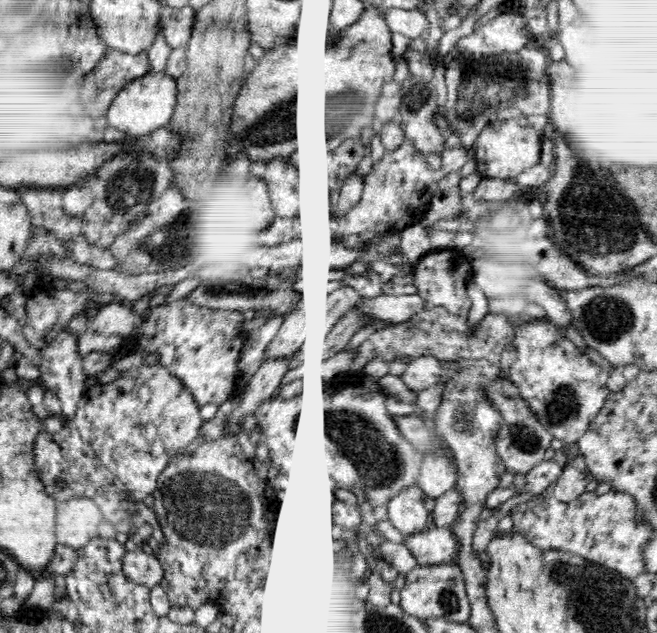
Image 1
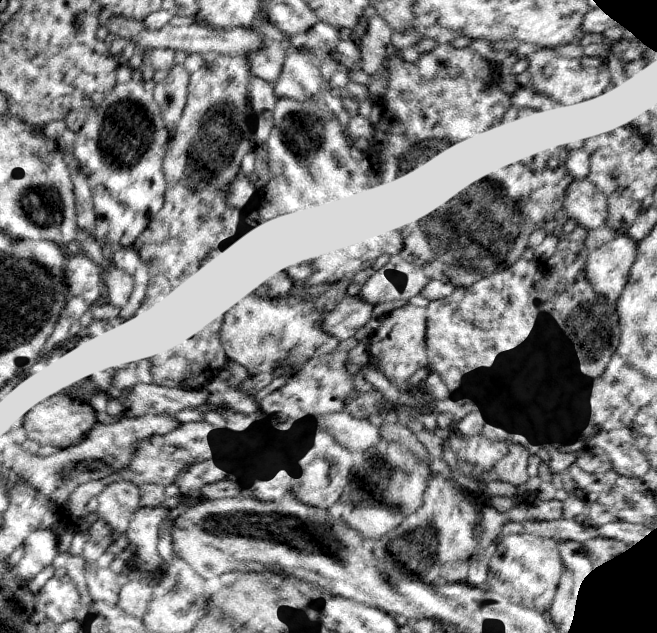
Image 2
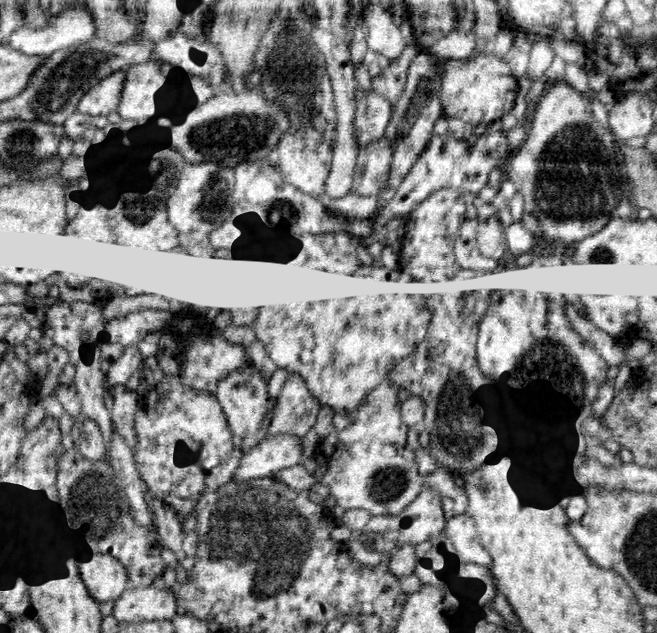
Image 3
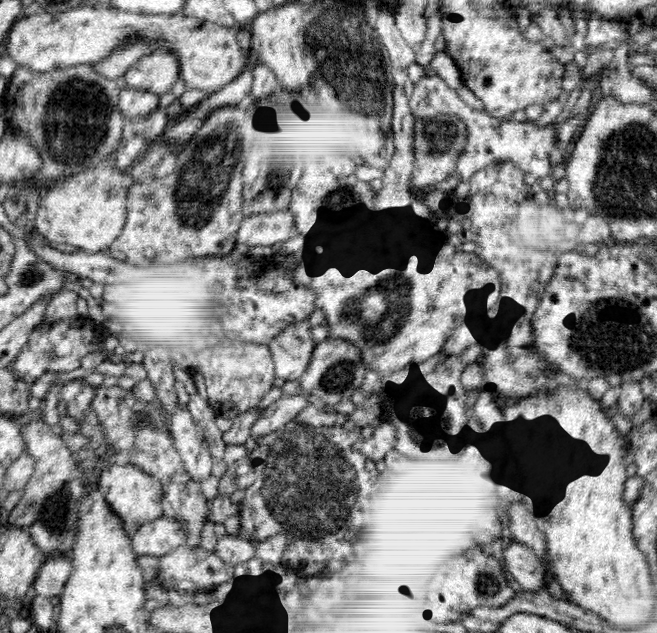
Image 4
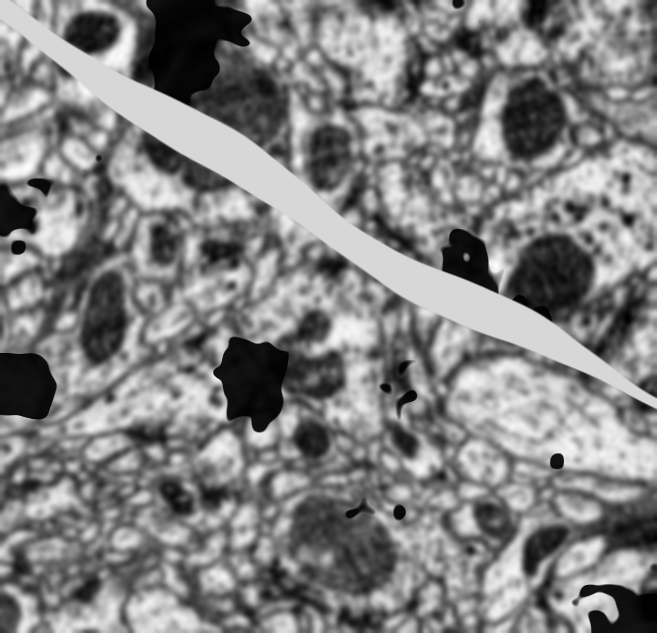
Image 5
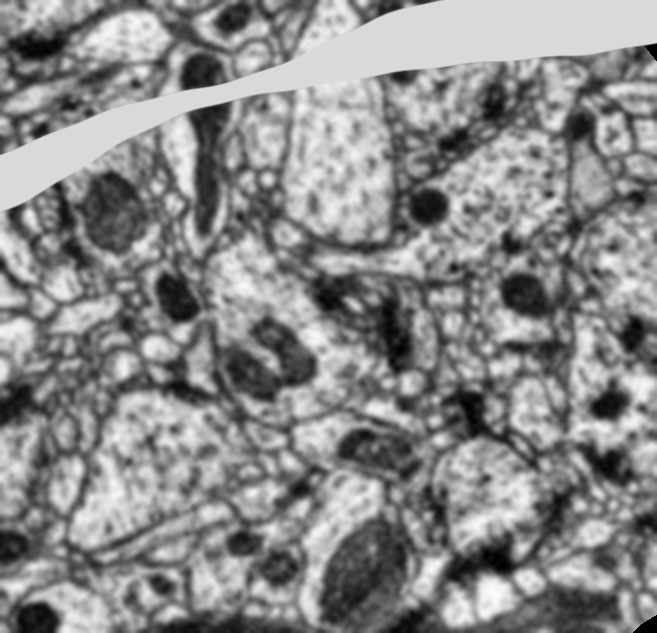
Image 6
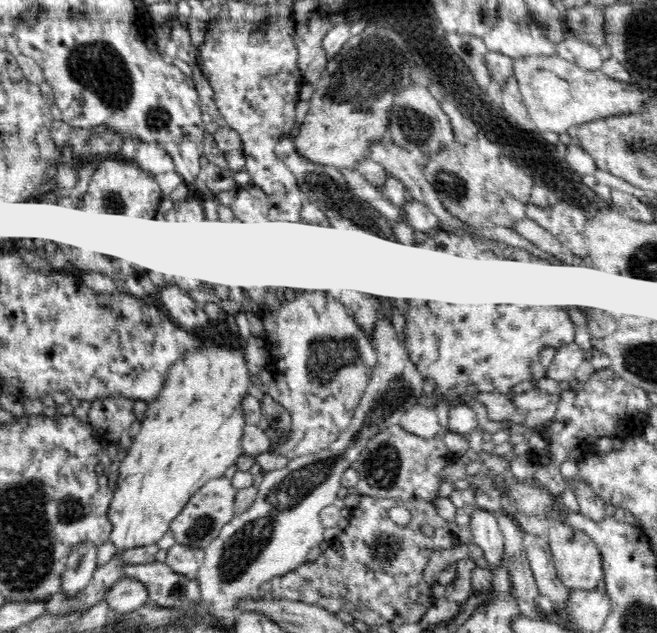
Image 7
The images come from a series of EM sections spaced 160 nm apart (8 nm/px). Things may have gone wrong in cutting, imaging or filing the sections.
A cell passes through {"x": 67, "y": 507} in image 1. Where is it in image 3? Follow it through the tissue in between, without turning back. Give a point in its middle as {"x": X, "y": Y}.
{"x": 106, "y": 580}

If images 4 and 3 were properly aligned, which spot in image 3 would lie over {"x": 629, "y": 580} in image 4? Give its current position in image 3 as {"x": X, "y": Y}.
{"x": 597, "y": 594}

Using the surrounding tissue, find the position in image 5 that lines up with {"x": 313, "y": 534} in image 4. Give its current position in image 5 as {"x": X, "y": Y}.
{"x": 363, "y": 581}

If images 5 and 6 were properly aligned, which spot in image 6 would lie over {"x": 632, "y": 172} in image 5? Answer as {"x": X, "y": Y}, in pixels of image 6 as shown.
{"x": 543, "y": 193}

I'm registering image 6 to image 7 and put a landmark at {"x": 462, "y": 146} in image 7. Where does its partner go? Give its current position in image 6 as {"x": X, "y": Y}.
{"x": 247, "y": 588}

